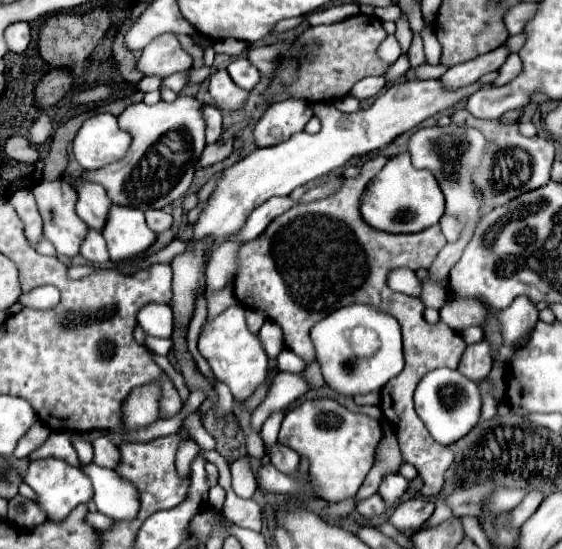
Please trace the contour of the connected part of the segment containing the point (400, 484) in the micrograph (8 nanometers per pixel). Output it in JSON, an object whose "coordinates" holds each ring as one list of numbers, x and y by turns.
{"coordinates":[[388,473,388,477,384,477,384,481,380,483,380,491,378,493,384,497,386,505,390,507,400,499,402,491,406,491,406,489,408,489,408,481,402,475]]}

